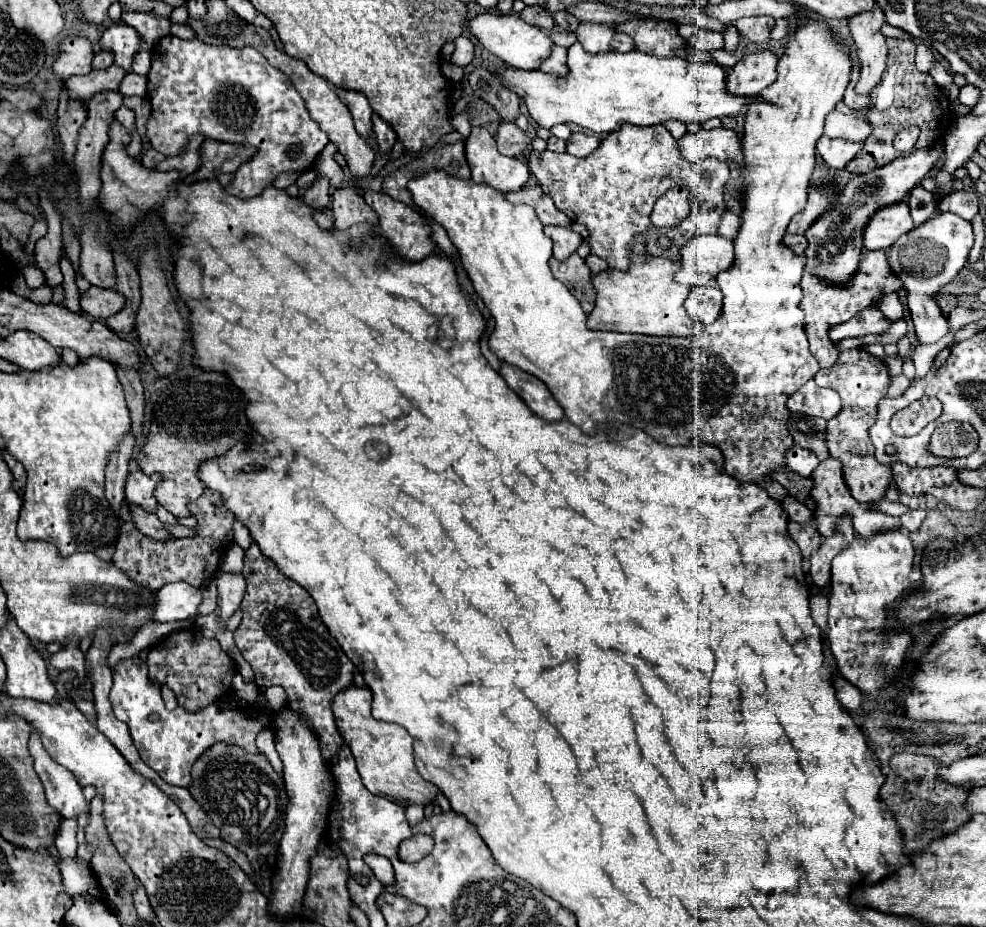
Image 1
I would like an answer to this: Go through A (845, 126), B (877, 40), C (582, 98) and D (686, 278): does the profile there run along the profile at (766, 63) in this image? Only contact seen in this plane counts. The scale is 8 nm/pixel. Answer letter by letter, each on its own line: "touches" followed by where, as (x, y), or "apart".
A: apart
B: apart
C: touches (732, 93)
D: apart

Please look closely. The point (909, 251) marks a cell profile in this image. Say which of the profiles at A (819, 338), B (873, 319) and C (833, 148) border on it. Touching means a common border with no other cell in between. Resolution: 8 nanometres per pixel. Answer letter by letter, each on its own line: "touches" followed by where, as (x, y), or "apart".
A: touches (892, 269)
B: apart
C: apart

